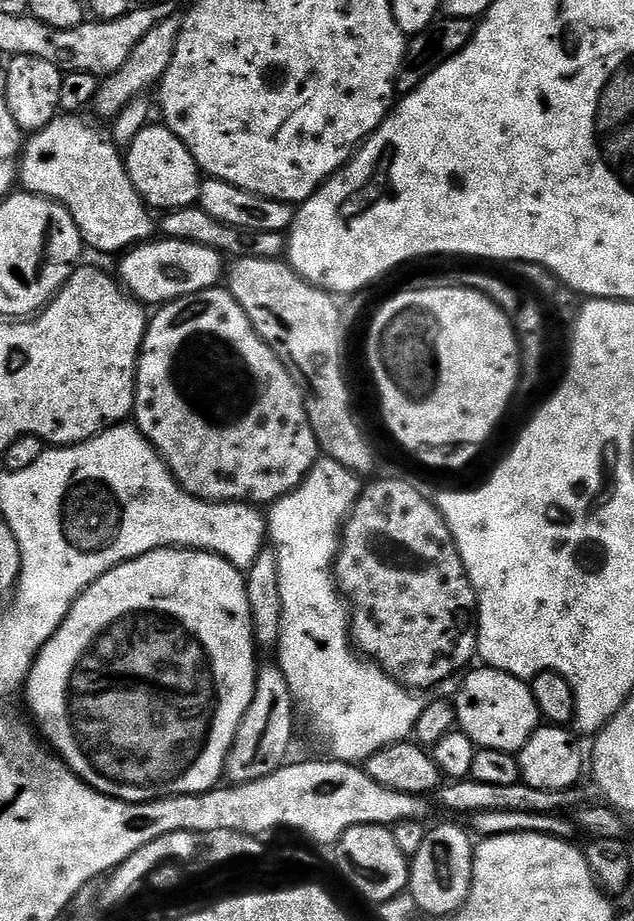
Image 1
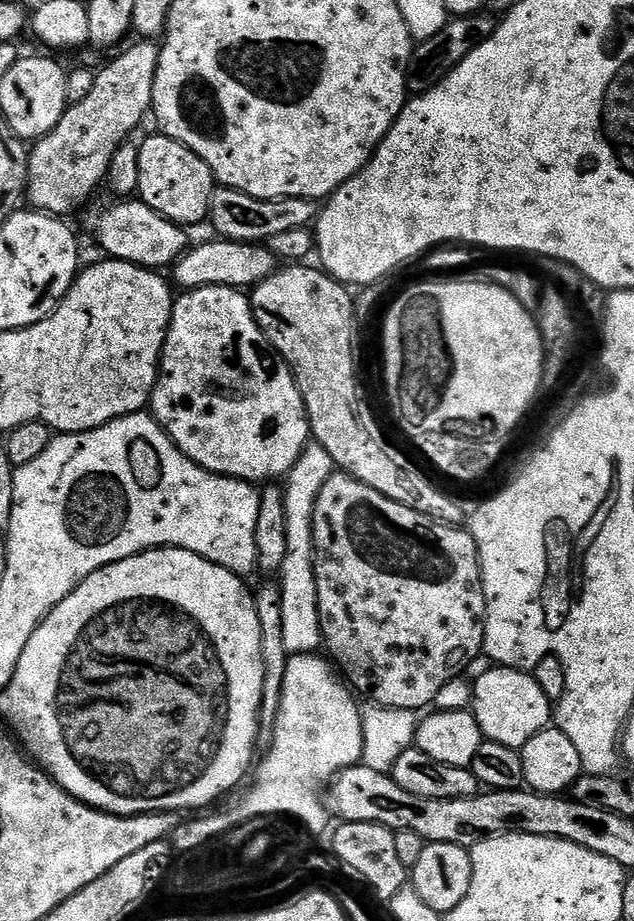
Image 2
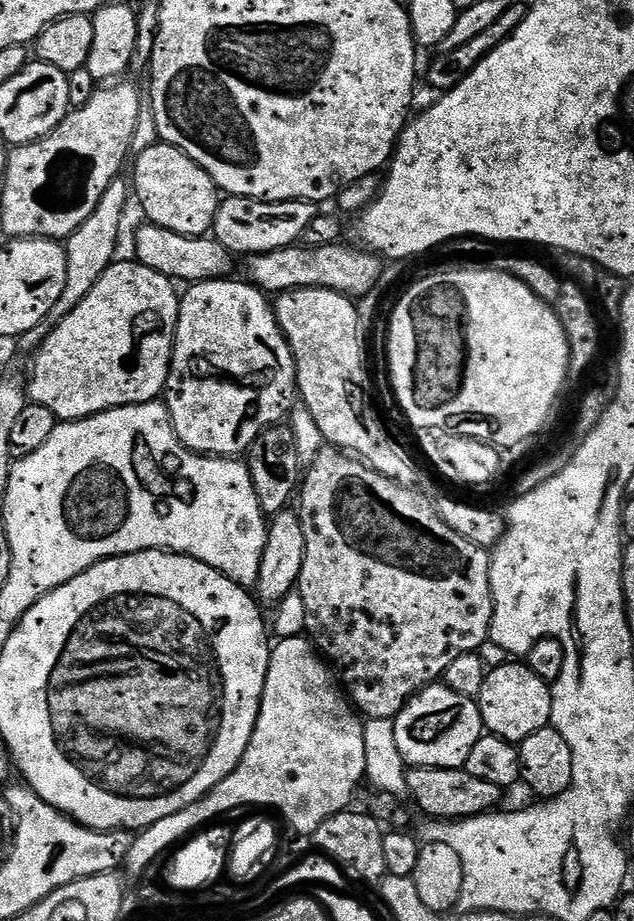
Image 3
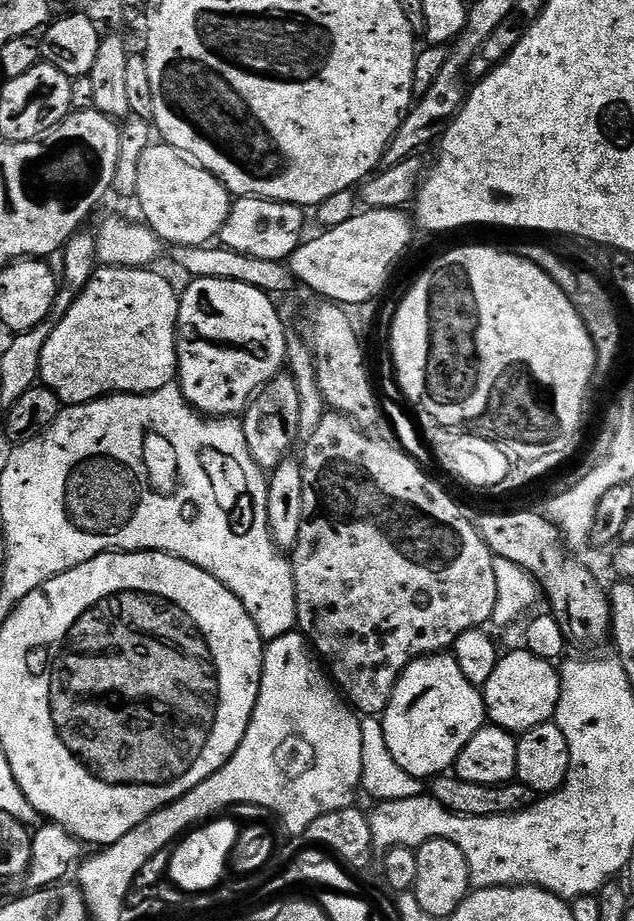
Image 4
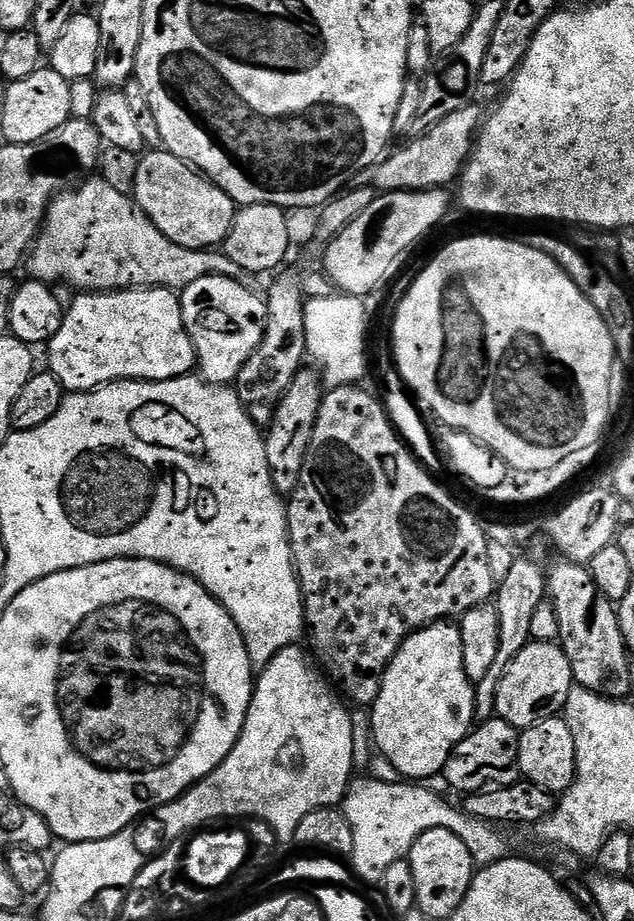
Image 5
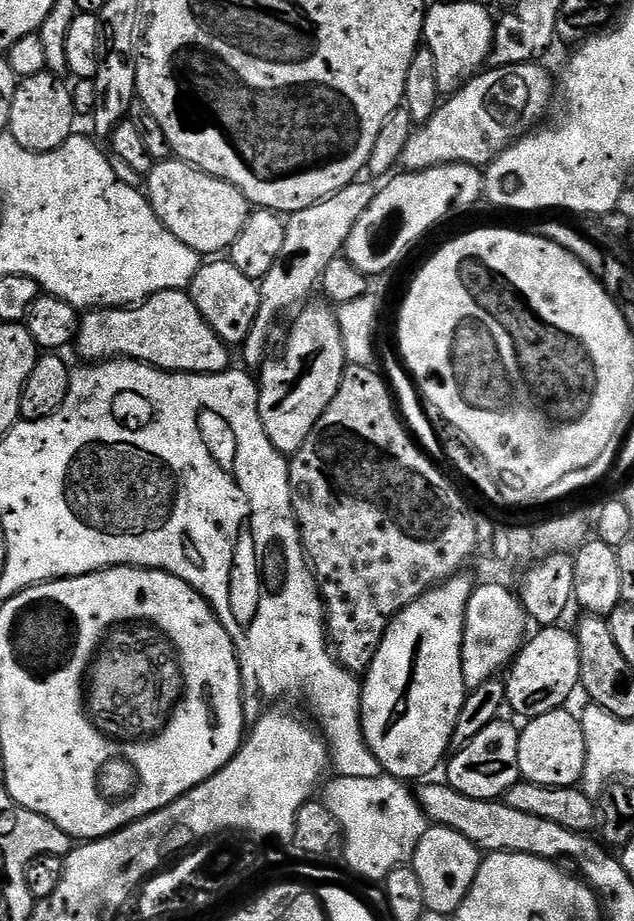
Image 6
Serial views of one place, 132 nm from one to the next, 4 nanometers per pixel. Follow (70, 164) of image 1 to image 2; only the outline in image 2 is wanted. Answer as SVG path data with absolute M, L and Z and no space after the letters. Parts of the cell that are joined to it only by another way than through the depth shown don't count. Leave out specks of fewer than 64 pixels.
M124 198L120 204L112 204L96 220L96 240L111 259L125 260L140 268L153 270L171 269L176 261L188 251L190 241L181 225L167 220L139 198Z

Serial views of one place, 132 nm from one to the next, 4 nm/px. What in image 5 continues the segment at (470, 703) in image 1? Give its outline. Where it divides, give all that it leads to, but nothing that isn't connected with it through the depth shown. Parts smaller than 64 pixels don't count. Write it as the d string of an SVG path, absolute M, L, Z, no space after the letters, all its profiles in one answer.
M530 642L518 654L518 658L510 662L506 674L500 679L496 716L512 724L517 730L529 728L543 720L559 717L563 713L564 703L573 687L570 662L559 643Z

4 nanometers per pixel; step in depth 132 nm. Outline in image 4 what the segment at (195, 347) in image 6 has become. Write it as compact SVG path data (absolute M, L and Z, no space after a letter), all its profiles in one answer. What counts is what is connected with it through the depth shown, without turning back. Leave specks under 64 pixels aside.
M97 267L84 291L70 306L66 318L58 322L54 334L42 349L40 380L59 398L61 405L89 404L102 396L139 394L162 390L177 379L176 323L180 309L178 288L164 276L146 268Z

